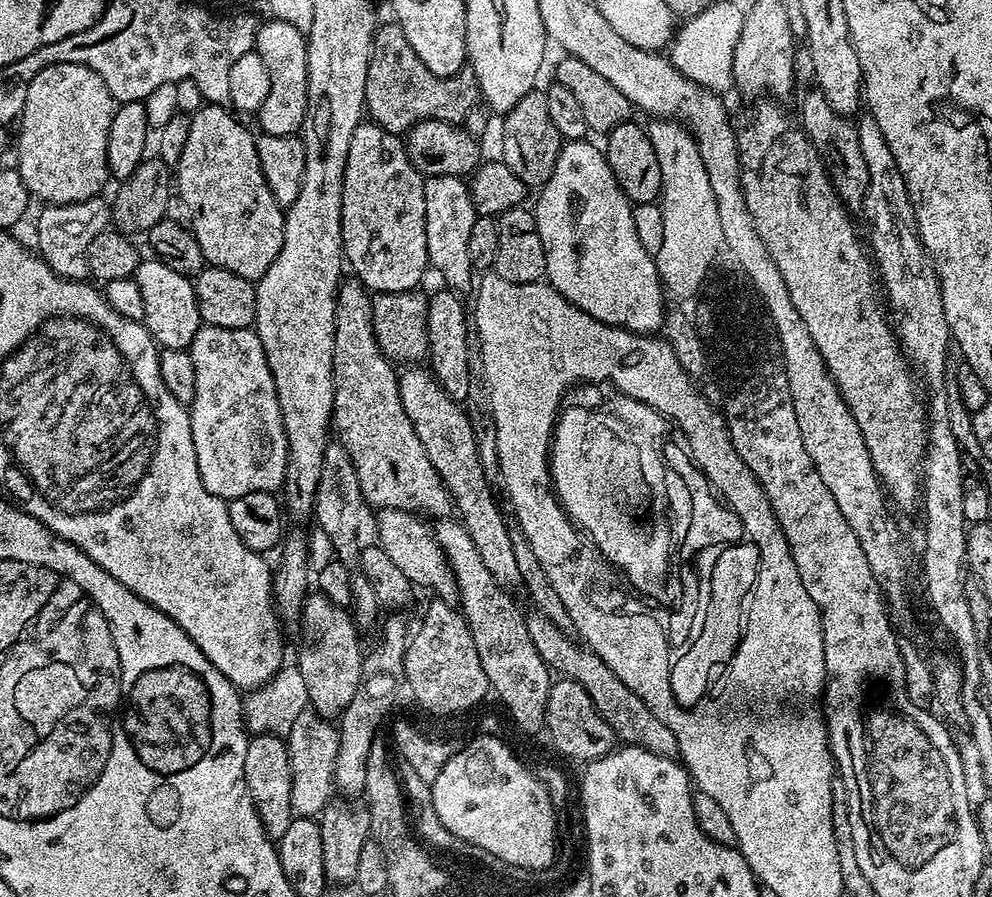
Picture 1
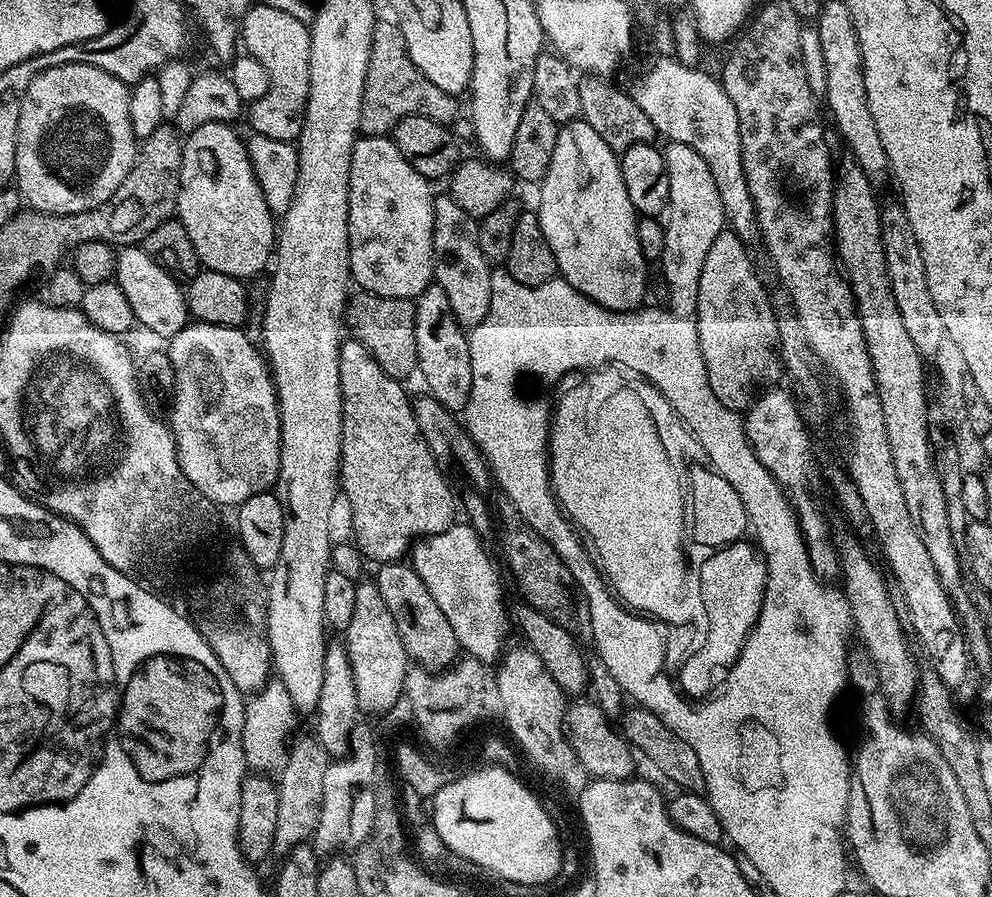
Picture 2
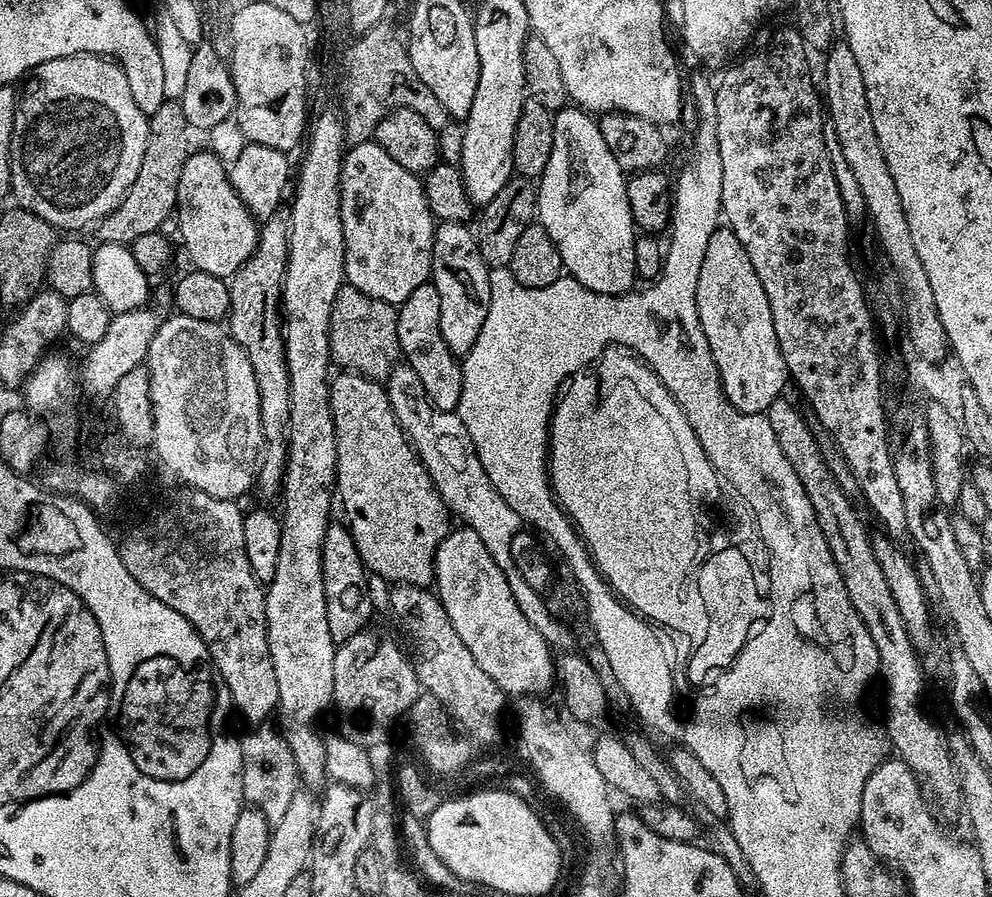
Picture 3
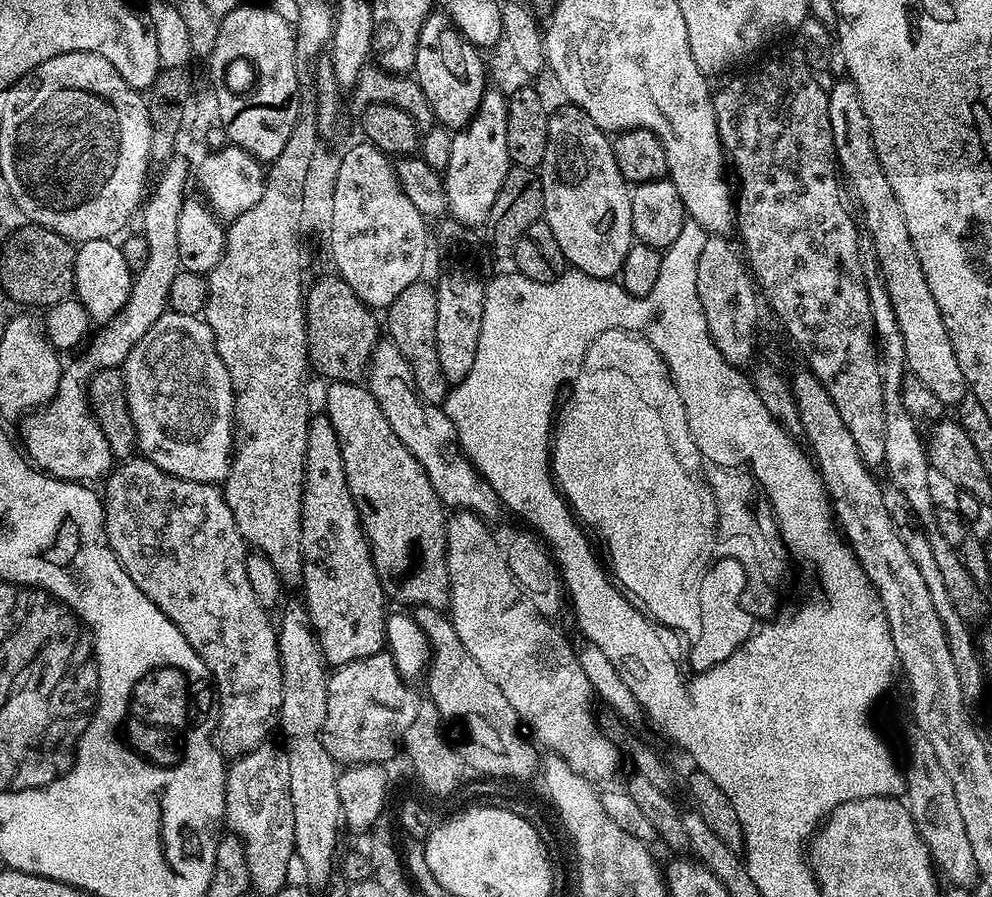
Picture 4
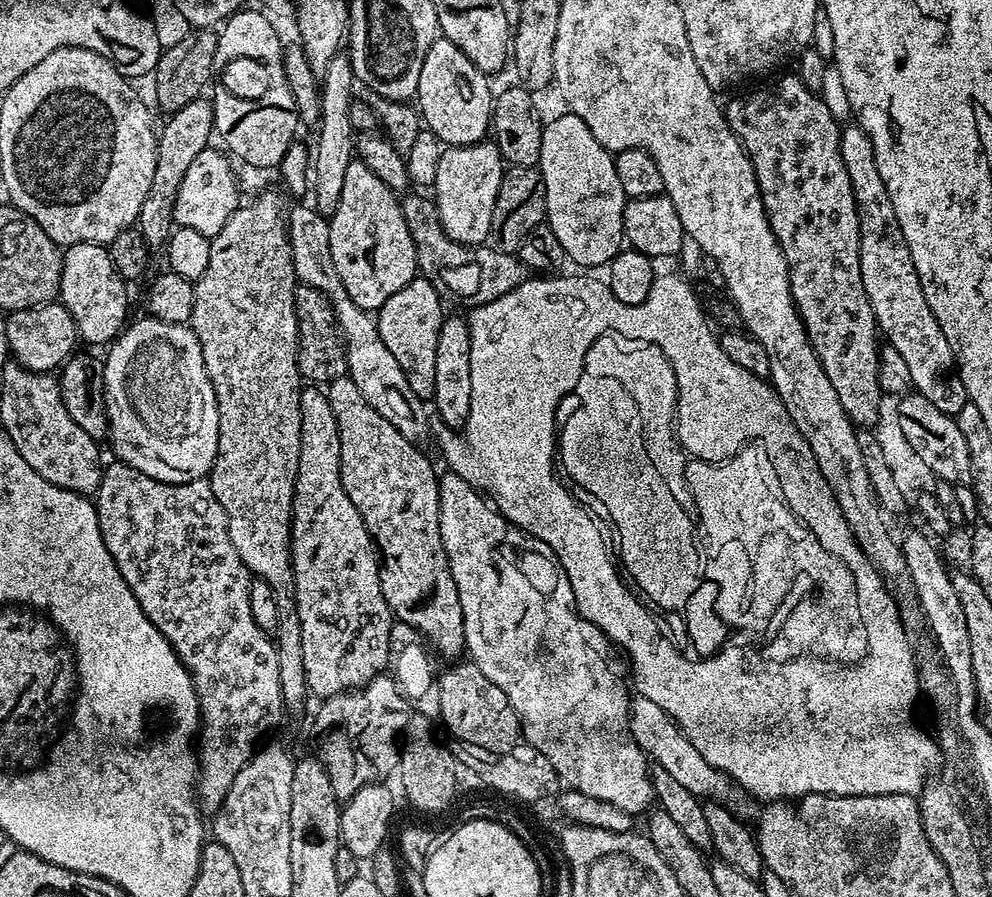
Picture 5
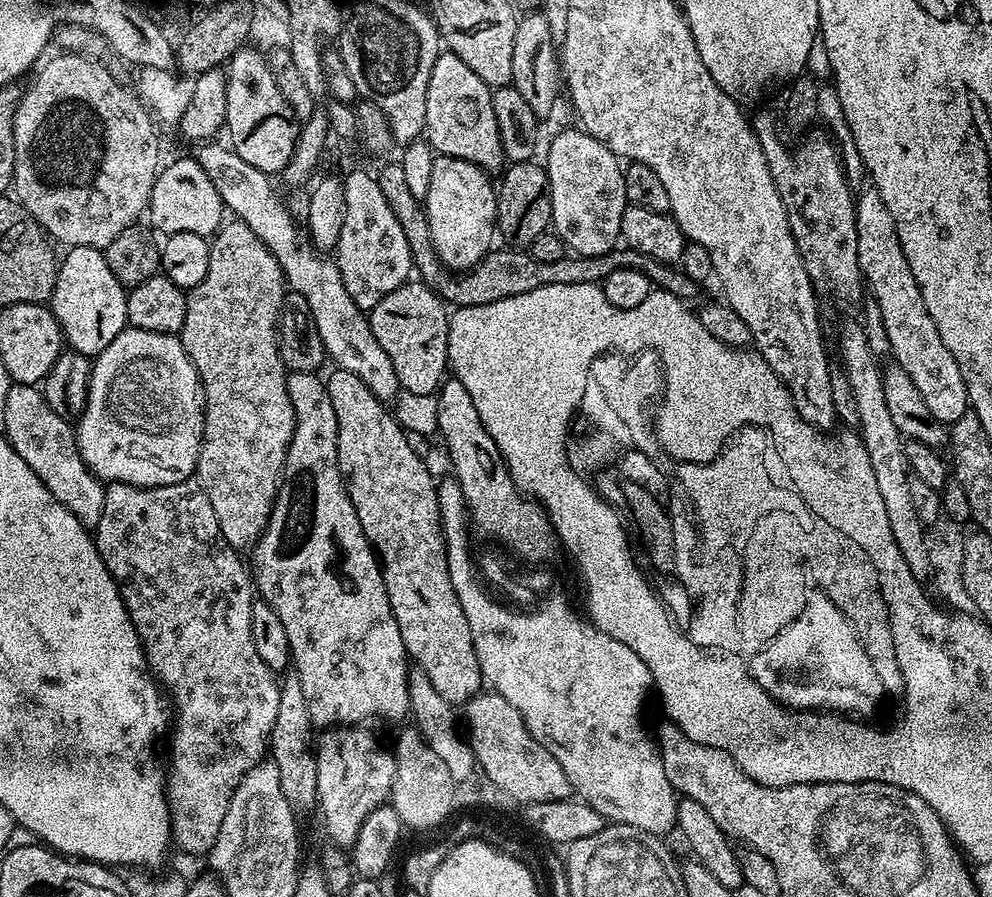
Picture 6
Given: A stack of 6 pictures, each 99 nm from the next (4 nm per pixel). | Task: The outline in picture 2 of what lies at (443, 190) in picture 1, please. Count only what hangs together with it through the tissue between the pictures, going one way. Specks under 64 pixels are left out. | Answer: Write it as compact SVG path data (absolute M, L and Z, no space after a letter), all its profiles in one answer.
M450 194L437 195L432 201L434 230L432 231L432 275L434 283L446 290L450 310L460 327L477 328L490 308L490 278L492 272L478 246L477 217L466 214Z

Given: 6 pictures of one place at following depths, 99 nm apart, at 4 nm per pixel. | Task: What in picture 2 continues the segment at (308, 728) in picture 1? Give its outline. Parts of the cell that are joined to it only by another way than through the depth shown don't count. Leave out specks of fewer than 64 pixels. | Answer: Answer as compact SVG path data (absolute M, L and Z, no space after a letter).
M315 735L299 736L291 741L288 760L278 773L278 830L274 830L272 850L280 858L287 857L298 845L311 841L312 835L316 833L318 818L322 814L322 781L330 757Z

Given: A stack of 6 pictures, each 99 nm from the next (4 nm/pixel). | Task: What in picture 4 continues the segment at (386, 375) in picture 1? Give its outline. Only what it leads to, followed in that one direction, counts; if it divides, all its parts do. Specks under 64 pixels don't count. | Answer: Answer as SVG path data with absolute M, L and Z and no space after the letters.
M333 380L327 385L328 393L324 396L326 415L338 434L338 442L342 450L342 462L346 470L346 482L350 494L356 503L360 515L360 525L368 537L368 546L372 550L372 561L380 579L380 585L389 601L397 600L397 605L425 604L441 610L449 607L450 578L448 577L448 529L446 527L446 509L440 503L440 496L434 494L434 486L430 486L430 478L426 478L426 470L402 446L398 434L386 422L378 402L372 397L363 383L348 383Z

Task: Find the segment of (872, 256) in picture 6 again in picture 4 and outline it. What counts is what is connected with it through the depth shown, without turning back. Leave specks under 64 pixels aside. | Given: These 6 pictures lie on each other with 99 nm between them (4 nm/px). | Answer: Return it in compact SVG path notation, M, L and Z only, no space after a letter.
M841 78L833 88L827 89L827 94L836 163L847 187L848 184L852 187L852 196L860 207L859 219L862 221L863 231L873 243L880 274L884 279L886 292L890 296L890 302L893 303L898 327L902 332L907 371L919 378L923 386L926 386L942 404L959 406L962 398L969 395L968 383L962 374L962 366L958 366L958 358L954 358L954 346L950 346L950 334L942 322L942 314L938 314L938 302L934 302L934 294L930 294L930 286L926 286L926 274L922 274L922 262L918 262L914 242L910 242L910 230L906 230L906 218L902 218L902 206L898 206L894 198L894 190L890 190L890 182L886 182L886 174L882 174L882 162L878 162L878 150L874 146L870 118L866 118L866 110L862 110L862 98L858 98L858 88L854 86L852 80Z

